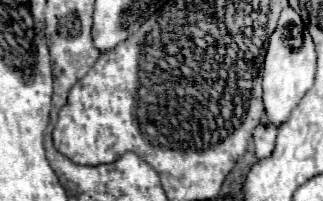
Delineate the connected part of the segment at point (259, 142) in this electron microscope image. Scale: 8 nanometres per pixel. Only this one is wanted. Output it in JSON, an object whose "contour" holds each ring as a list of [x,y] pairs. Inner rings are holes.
{"contour":[[[262,122],[254,130],[254,146],[256,146],[256,156],[266,158],[272,154],[276,140],[276,126],[272,122]]]}

